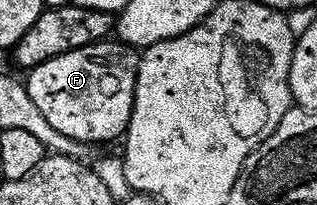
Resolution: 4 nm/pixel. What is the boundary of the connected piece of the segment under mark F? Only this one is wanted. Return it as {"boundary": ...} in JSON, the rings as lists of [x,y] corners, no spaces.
{"boundary":[[[109,38],[34,66],[27,73],[26,87],[34,106],[58,134],[99,146],[103,140],[119,141],[128,131],[139,65],[137,49]]]}

